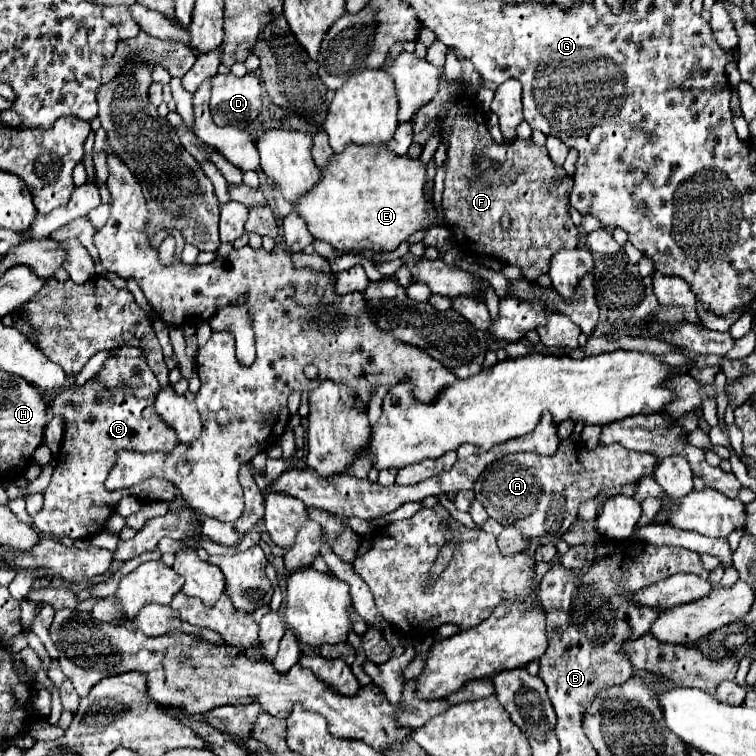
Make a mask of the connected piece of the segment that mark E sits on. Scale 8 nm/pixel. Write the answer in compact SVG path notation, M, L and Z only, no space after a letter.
M350 144L348 150L334 154L328 170L322 172L318 188L312 188L312 192L302 196L298 204L288 204L276 188L272 188L272 196L276 212L282 218L290 212L298 212L306 220L314 238L320 238L338 250L370 248L392 252L410 234L444 224L426 184L426 164L420 158L412 160L408 154L396 156L386 144Z

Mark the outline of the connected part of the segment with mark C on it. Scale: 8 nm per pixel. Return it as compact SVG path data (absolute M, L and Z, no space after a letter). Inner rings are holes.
M110 356L100 372L84 386L70 389L74 390L70 392L70 398L75 398L70 408L64 408L66 430L58 454L60 464L54 468L52 482L44 490L44 506L36 516L32 516L32 524L52 538L90 538L104 530L106 520L114 514L124 494L136 494L144 502L174 500L174 484L160 478L144 480L128 490L110 492L104 486L104 480L114 466L120 450L172 450L178 444L176 432L158 416L154 408L160 384L156 382L156 376L152 376L144 356Z

